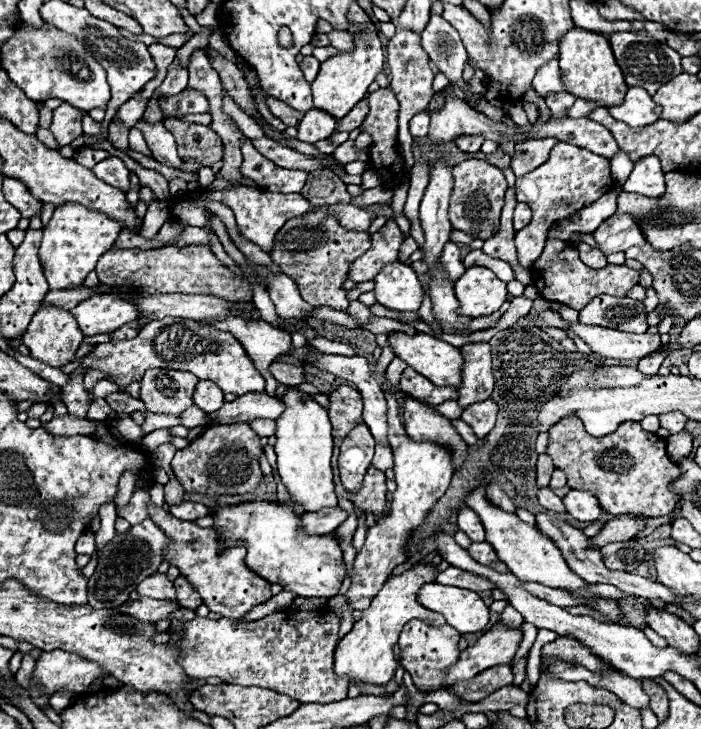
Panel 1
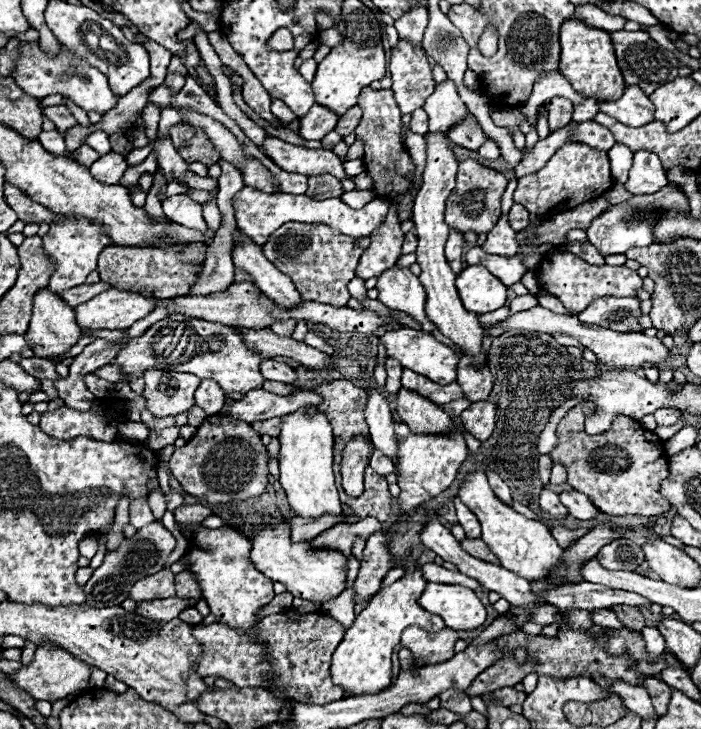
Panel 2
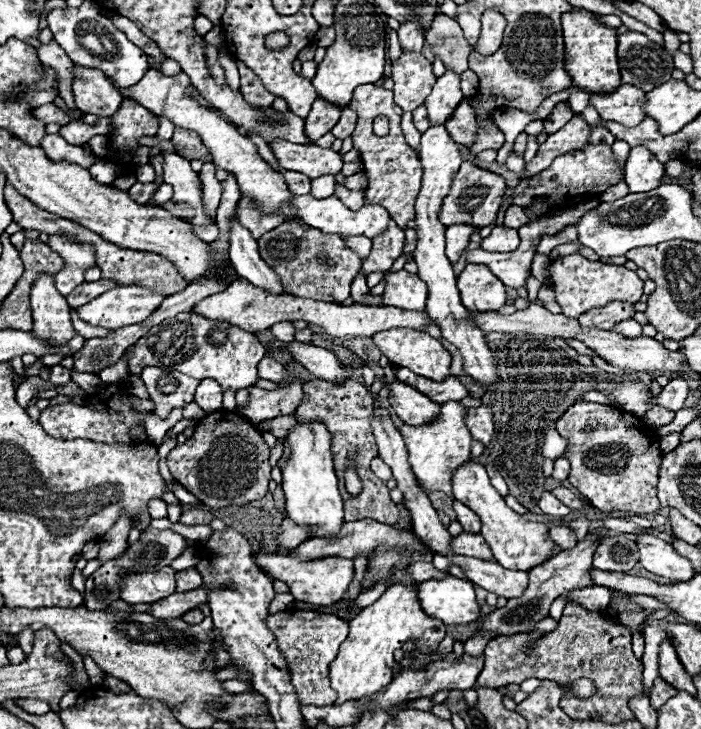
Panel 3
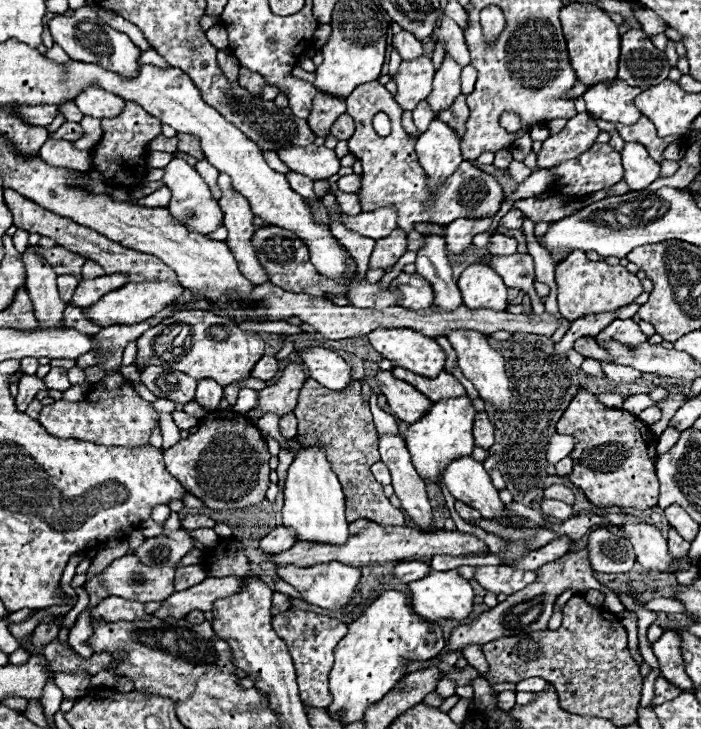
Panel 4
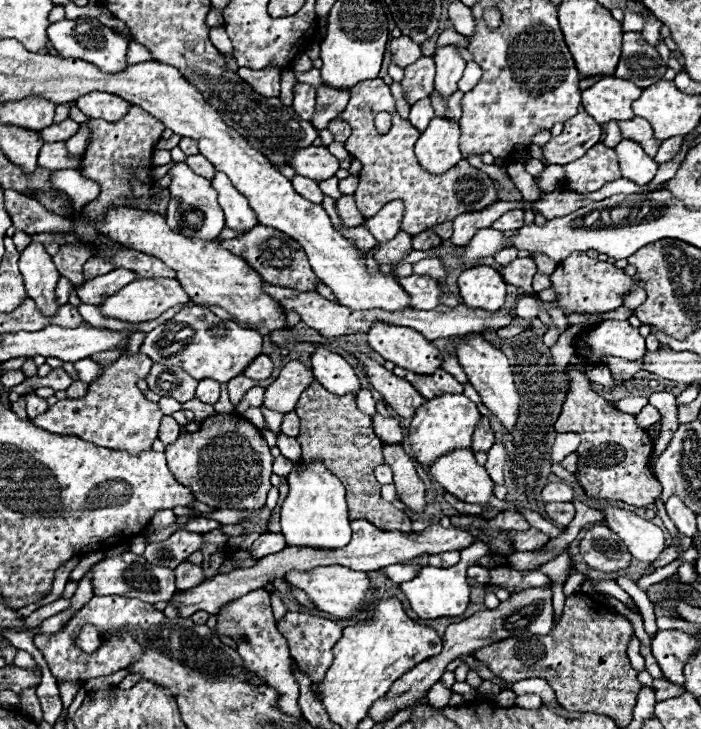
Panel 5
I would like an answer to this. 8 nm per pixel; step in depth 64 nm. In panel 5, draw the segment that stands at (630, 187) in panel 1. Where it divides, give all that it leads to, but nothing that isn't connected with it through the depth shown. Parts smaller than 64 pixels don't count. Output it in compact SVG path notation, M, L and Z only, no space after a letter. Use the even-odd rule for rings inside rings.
M624 138L614 150L624 178L636 182L638 186L646 186L656 176L658 164L640 148L640 144Z

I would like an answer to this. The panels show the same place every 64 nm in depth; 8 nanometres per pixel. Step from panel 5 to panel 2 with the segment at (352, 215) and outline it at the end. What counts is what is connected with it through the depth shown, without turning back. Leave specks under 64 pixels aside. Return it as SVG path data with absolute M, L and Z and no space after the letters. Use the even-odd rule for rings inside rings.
M352 190L352 192L342 192L340 196L340 200L344 200L344 204L348 204L350 208L362 208L374 198L376 196L372 194L372 190Z

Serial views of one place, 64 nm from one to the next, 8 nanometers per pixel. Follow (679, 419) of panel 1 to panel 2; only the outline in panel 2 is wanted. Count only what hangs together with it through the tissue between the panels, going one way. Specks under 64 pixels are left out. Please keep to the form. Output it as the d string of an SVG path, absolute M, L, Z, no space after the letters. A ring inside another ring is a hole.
M660 408L652 416L656 418L658 426L672 426L680 418L680 410L676 410L676 408L670 408L670 410L668 408Z

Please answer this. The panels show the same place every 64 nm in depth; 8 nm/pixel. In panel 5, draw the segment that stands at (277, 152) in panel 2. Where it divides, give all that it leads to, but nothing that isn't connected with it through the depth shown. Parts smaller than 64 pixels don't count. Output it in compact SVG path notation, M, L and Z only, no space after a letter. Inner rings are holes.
M308 146L300 152L294 154L294 158L290 160L290 166L306 178L312 178L316 182L332 178L338 172L338 158L332 156L328 152L328 148L316 148L316 146Z

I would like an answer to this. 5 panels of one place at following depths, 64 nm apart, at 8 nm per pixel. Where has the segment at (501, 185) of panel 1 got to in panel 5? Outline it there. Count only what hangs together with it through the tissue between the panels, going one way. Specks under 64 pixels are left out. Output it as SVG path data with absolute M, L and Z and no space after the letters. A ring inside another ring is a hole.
M382 78L364 80L356 84L356 88L352 88L348 106L344 108L344 112L340 112L338 118L348 122L352 128L352 136L344 142L346 150L356 160L362 162L360 184L358 190L354 192L354 198L364 218L374 216L384 204L392 200L404 200L406 210L402 230L408 234L418 234L430 226L454 220L462 212L482 210L498 200L496 198L498 190L494 182L482 170L470 166L466 158L462 158L456 166L452 166L444 174L430 174L418 164L414 156L414 144L420 138L420 132L408 120L396 114L390 86L384 84ZM378 112L392 114L392 128L388 134L378 134L374 126L374 118Z

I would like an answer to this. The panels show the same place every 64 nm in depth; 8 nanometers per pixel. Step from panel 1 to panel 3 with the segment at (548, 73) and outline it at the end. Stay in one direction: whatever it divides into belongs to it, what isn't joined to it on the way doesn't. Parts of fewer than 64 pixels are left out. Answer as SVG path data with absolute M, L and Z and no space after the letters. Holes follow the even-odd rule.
M578 92L578 94L572 94L572 96L570 96L570 108L572 108L574 112L580 114L586 106L588 106L588 94L586 94L586 92Z

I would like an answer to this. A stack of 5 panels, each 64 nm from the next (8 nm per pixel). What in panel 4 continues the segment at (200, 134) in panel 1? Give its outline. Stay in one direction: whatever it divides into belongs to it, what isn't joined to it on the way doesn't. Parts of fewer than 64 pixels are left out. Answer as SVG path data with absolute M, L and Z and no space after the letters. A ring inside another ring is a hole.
M178 134L178 150L186 152L194 158L204 158L200 142L196 140L196 136L188 136L188 134Z

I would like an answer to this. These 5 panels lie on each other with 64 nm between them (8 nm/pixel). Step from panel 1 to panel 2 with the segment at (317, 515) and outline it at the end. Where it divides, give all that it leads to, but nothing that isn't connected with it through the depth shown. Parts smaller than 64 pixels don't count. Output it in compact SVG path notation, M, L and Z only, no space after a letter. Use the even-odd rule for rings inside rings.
M322 516L318 520L302 520L302 518L290 518L290 540L292 542L304 542L304 540L312 540L318 534L322 534L324 530L332 528L334 524L342 522L344 516Z

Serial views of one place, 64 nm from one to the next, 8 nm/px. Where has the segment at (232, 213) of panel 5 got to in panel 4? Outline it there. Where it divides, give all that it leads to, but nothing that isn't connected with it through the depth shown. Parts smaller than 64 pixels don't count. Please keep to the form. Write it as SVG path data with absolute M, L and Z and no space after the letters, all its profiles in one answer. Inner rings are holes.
M220 174L218 176L218 186L220 186L220 208L224 210L224 226L228 228L228 246L232 250L232 254L236 256L236 260L240 262L240 270L244 276L248 276L248 280L252 280L254 284L264 284L268 282L268 276L264 272L264 268L258 264L256 256L254 256L254 248L250 244L252 232L254 232L254 214L252 208L248 204L248 200L244 200L244 196L240 196L230 182L228 174Z

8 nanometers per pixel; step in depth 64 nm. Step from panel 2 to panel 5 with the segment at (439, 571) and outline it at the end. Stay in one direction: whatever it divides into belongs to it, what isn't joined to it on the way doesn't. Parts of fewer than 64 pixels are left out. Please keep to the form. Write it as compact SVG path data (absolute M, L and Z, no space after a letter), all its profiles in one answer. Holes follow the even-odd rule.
M392 564L392 566L388 566L388 568L380 568L378 572L386 574L392 582L400 584L400 582L404 582L404 580L412 580L412 578L416 576L416 570L418 570L418 568L420 568L418 564Z

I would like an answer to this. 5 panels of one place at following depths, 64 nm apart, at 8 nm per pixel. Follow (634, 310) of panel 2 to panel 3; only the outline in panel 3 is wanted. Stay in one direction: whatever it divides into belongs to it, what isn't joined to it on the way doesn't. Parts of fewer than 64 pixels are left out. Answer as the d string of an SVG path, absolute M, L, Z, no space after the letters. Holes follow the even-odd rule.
M614 302L604 308L592 308L590 312L584 312L584 316L578 318L578 324L582 328L608 328L612 330L614 324L628 320L634 316L632 304L628 302Z

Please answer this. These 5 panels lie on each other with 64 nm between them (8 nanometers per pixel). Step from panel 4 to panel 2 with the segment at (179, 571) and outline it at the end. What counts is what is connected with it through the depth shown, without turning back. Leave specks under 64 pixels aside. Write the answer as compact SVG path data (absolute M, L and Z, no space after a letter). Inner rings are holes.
M192 572L176 574L176 596L192 600L192 606L200 600L200 584Z

